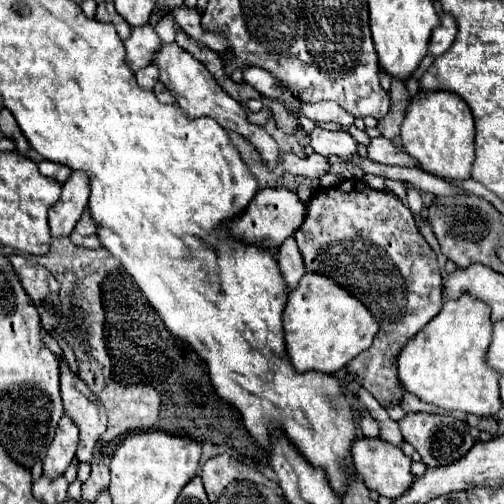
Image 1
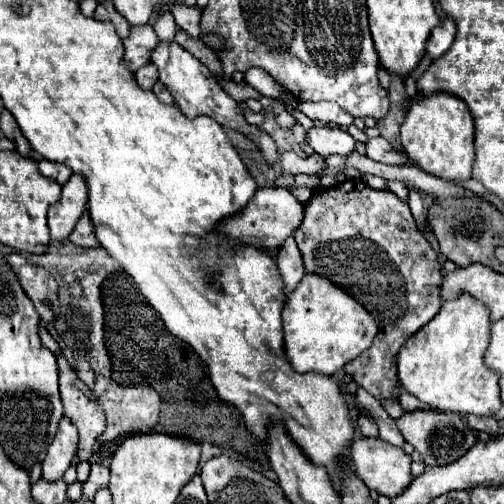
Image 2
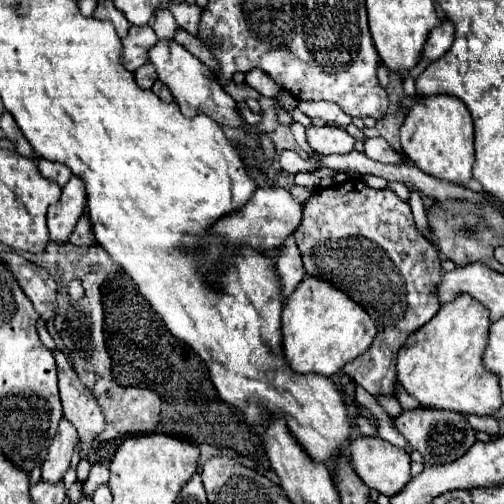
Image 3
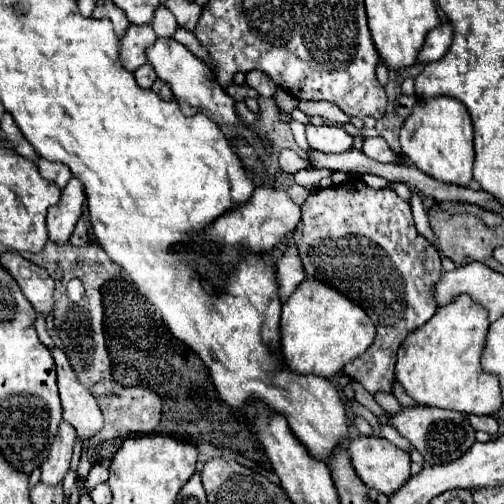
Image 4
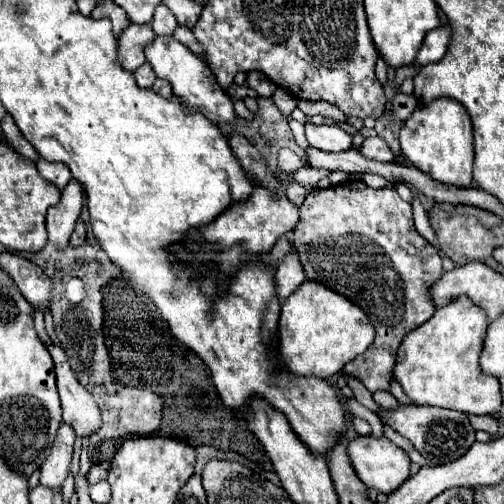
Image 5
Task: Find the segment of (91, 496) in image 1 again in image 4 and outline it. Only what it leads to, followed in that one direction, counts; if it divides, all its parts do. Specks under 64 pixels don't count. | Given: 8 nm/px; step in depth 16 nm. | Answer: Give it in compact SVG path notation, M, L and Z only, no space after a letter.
M92 464L92 470L90 470L88 478L86 478L86 490L92 492L92 488L96 484L102 484L106 480L108 480L108 468L104 468L102 464Z

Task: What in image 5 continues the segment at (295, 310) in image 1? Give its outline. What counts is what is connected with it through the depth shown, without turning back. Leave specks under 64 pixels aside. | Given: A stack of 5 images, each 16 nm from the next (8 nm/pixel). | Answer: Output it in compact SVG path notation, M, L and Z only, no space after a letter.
M304 280L294 294L290 294L280 312L280 356L288 370L298 376L332 378L344 364L360 356L374 340L374 328L364 310L352 304L346 296L318 284Z

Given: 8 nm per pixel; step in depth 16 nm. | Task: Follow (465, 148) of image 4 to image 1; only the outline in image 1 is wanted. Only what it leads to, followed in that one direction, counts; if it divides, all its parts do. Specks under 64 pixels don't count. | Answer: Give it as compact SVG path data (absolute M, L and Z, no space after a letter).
M448 90L418 92L402 122L402 144L420 162L422 170L438 178L468 180L474 162L474 118L468 104Z

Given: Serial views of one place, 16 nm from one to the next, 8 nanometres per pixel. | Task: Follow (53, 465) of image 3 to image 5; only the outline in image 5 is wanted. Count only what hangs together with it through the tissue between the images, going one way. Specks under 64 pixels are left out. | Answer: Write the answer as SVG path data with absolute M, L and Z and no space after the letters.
M62 422L56 434L56 440L52 444L50 456L42 464L42 476L40 484L50 486L50 488L60 488L66 474L70 472L70 458L72 458L72 446L76 440L76 432L70 424Z

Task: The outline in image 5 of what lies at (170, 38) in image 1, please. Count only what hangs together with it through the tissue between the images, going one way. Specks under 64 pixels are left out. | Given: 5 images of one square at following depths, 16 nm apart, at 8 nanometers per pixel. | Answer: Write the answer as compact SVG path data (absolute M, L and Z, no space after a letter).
M160 4L160 6L156 8L154 20L152 20L154 32L156 32L158 36L172 36L172 32L174 32L176 26L178 26L178 22L176 22L176 18L172 16L172 12L170 12L164 4Z

